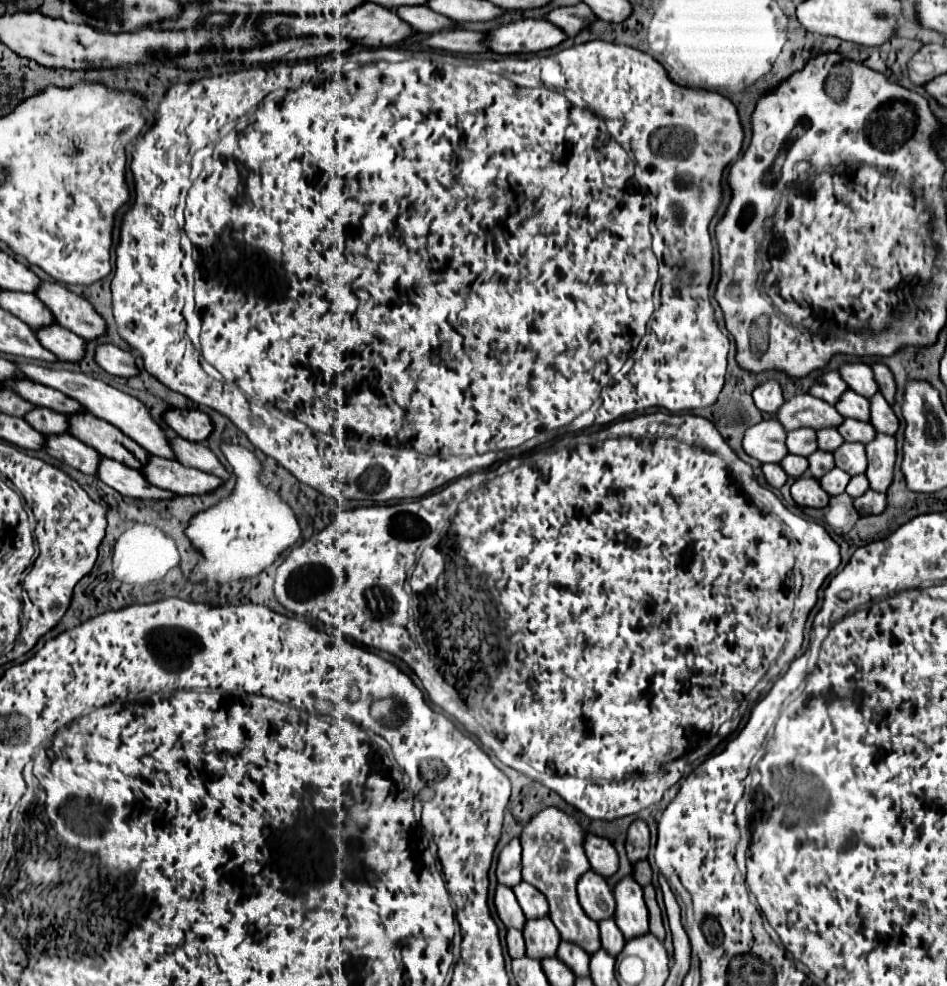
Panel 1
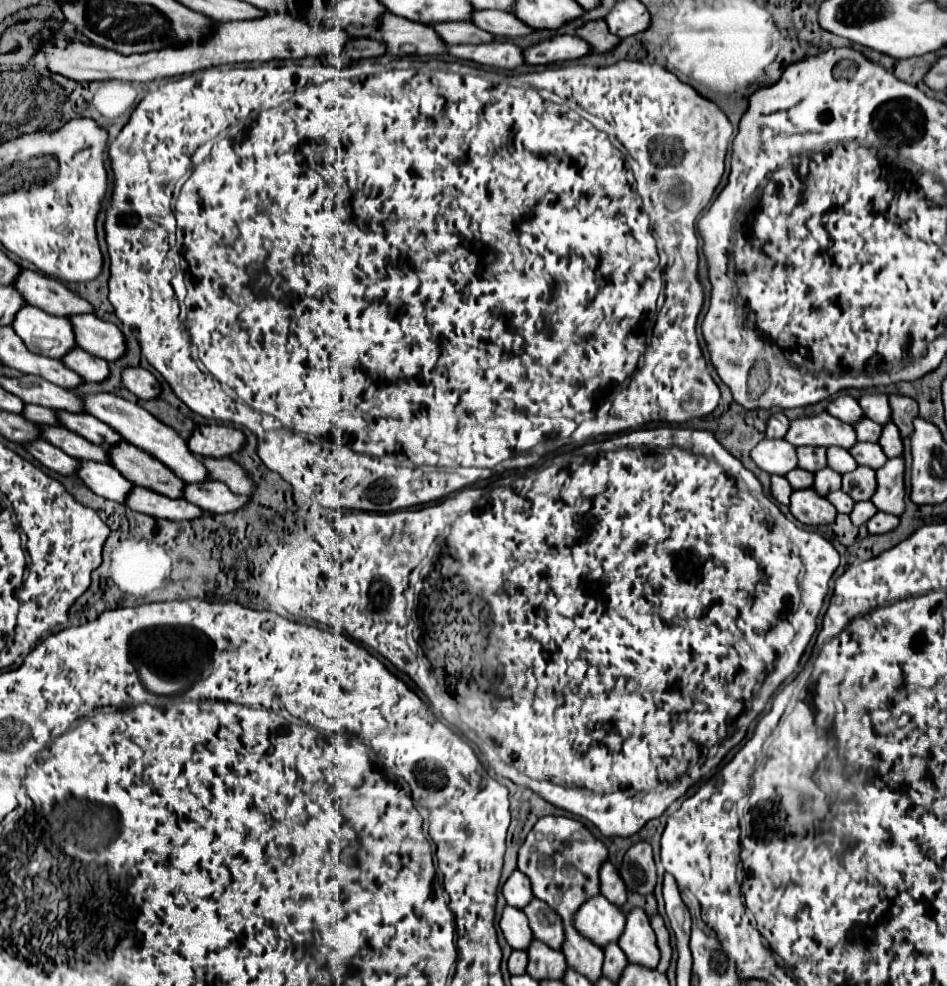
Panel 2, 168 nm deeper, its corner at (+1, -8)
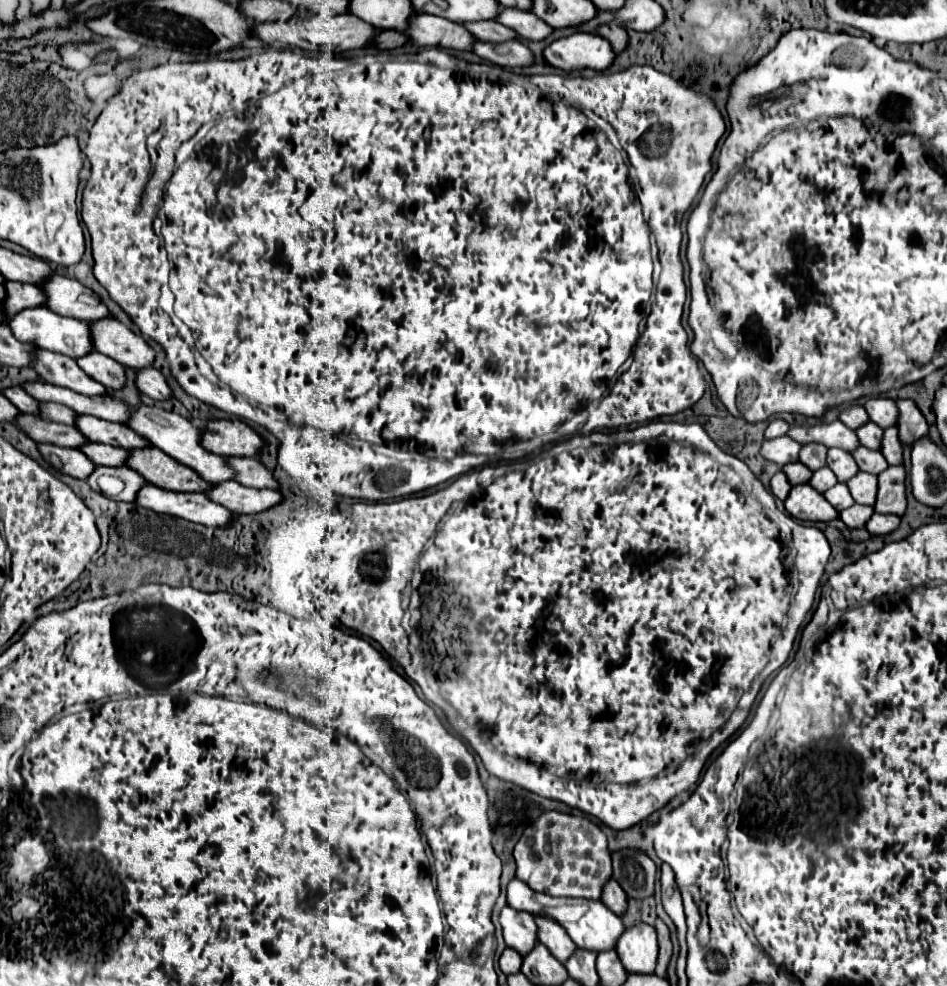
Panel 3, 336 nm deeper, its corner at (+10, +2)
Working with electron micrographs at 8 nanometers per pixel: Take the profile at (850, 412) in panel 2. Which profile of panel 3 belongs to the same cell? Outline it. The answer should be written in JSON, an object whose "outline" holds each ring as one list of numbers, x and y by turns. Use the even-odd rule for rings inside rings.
{"outline":[[850,405,850,407,846,407,846,409,840,411,838,419,840,419,846,427,850,427,850,429,858,429,858,427,864,425,870,417,868,417,868,413,864,411,864,407,860,407,860,405]]}

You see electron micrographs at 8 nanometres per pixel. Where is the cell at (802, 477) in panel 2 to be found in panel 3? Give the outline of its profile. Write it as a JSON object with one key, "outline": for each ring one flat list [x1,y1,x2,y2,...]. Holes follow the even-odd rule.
{"outline":[[800,461,784,465,784,469,782,469,782,471,786,473,786,477,788,477,788,481,790,481,792,485,800,485,800,483,808,483,808,479,812,477,812,471,810,471,810,469,806,467,806,465,802,465]]}

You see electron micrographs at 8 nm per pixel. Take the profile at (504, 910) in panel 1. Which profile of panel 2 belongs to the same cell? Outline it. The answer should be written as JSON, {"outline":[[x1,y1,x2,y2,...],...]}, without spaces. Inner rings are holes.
{"outline":[[505,907,503,911,503,917,501,917,501,923,499,923,507,943,513,947,513,949,521,949,521,951,527,951,529,943,533,941,533,931,527,923,527,917,523,911,515,909,515,907]]}

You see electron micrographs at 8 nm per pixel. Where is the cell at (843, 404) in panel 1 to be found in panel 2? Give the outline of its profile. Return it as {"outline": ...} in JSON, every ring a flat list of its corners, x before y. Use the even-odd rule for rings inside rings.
{"outline":[[865,417,865,419,861,419,861,423,857,423,855,431,857,431,857,439,859,439,859,441,877,443,877,441,879,441,879,437,881,437,883,427,881,427,881,425,877,425,877,423,873,423,871,419,867,419,867,417]]}

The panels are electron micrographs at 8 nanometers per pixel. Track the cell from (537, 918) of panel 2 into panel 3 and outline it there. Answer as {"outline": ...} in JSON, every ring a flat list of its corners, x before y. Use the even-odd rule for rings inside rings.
{"outline":[[534,915,534,921,536,921,536,927,538,927,540,943,544,943,558,961,566,963,566,959,576,949,574,941,566,933,566,929,560,923,556,923,554,919,544,917,544,915]]}

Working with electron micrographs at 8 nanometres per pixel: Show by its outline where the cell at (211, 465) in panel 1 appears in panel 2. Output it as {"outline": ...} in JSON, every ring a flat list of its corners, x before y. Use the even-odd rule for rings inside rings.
{"outline":[[203,459,205,467,209,467,209,479,223,481,233,493,251,495,255,491,251,475,233,459]]}

